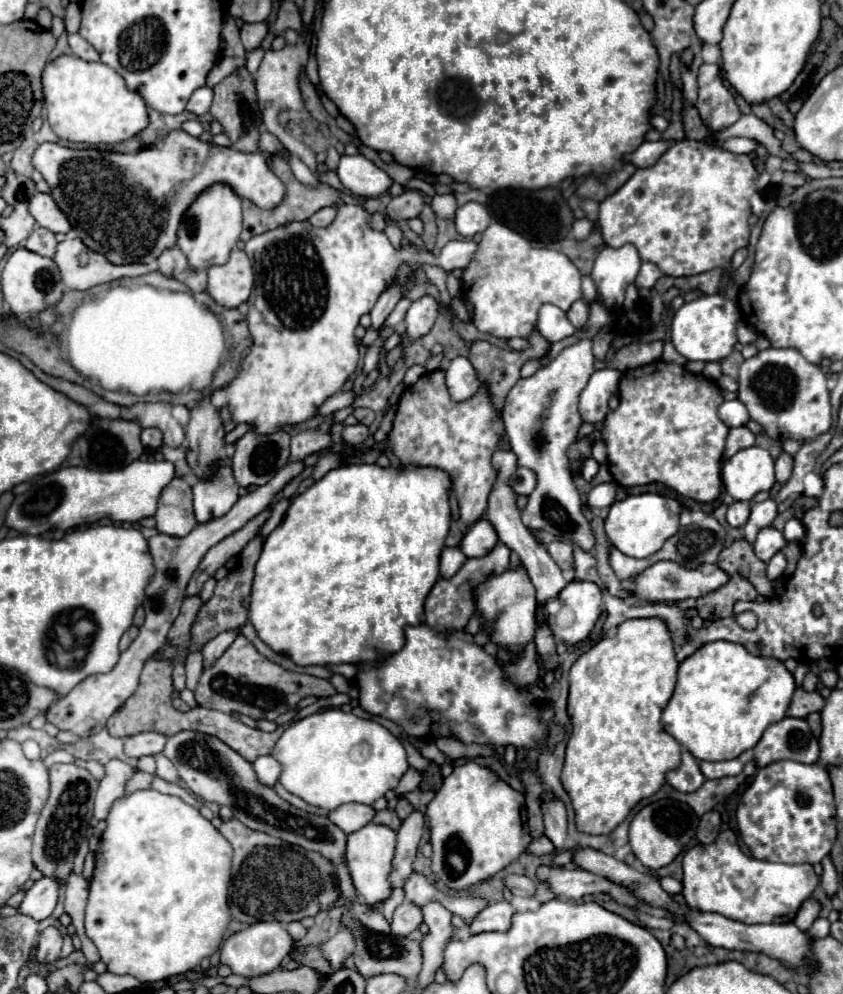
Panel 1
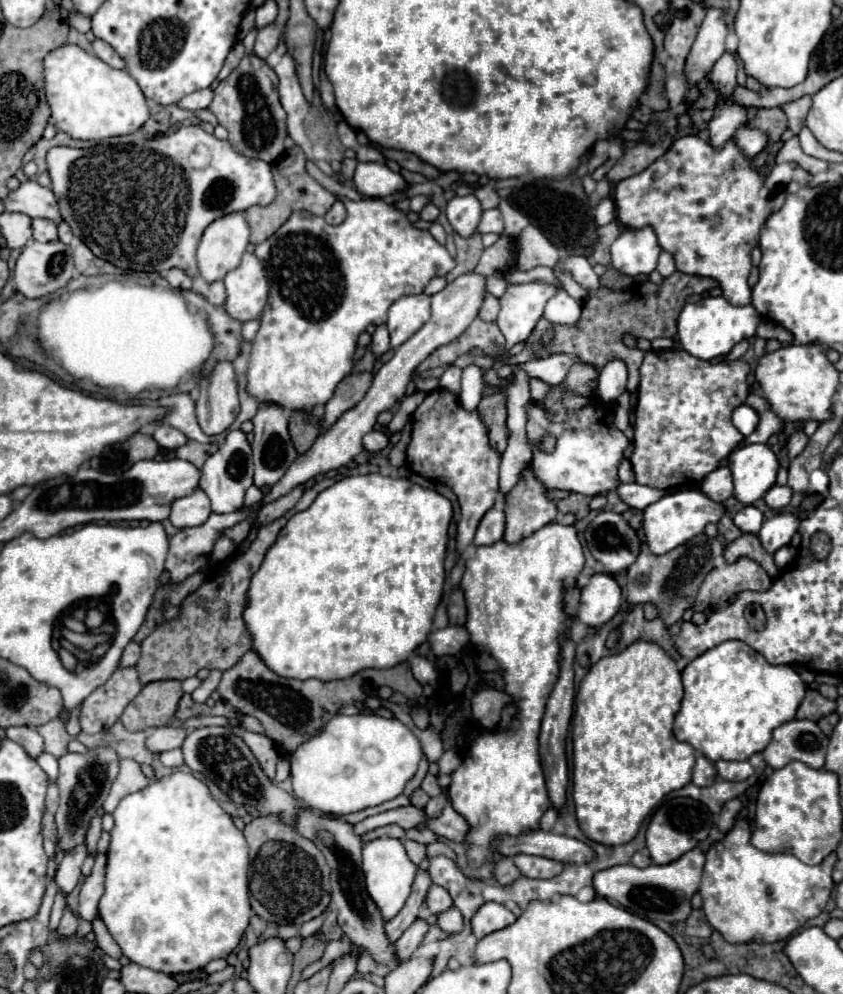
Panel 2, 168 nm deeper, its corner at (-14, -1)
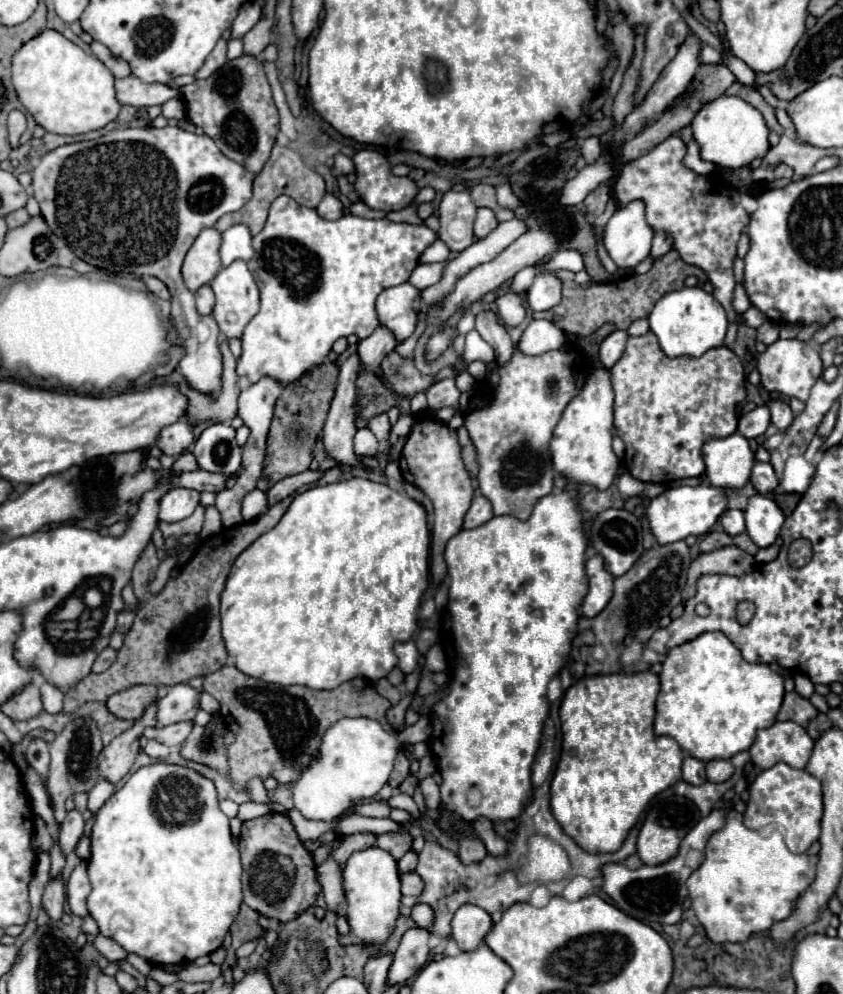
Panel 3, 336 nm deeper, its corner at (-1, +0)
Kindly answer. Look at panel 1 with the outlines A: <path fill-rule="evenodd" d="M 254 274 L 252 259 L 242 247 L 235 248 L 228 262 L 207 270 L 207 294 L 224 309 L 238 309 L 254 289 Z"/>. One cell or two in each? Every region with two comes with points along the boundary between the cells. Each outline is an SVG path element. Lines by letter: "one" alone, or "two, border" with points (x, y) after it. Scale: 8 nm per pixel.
A: one

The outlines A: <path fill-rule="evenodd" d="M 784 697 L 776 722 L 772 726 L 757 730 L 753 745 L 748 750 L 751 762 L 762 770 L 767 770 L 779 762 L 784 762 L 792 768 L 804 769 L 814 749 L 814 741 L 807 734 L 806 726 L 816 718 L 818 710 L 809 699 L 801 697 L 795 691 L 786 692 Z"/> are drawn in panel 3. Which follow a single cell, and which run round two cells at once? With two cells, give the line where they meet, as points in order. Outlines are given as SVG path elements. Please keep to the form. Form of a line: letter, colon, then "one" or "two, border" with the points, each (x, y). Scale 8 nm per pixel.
A: two, border (776, 721), (787, 719), (805, 727)

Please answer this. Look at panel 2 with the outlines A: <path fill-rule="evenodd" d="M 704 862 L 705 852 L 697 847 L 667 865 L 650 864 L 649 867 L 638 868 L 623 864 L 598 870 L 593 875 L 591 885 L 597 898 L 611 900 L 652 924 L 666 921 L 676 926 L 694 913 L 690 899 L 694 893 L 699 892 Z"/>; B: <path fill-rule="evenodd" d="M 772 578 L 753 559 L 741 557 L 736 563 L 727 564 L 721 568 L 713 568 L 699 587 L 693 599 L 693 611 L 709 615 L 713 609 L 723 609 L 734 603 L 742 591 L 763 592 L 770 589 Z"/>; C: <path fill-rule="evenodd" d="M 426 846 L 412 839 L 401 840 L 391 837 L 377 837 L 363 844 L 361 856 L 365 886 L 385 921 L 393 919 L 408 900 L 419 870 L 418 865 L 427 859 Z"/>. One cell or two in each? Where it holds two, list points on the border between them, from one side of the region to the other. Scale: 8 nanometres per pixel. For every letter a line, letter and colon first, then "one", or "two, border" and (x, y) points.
A: one
B: one
C: two, border (403, 840), (407, 856), (417, 866)

